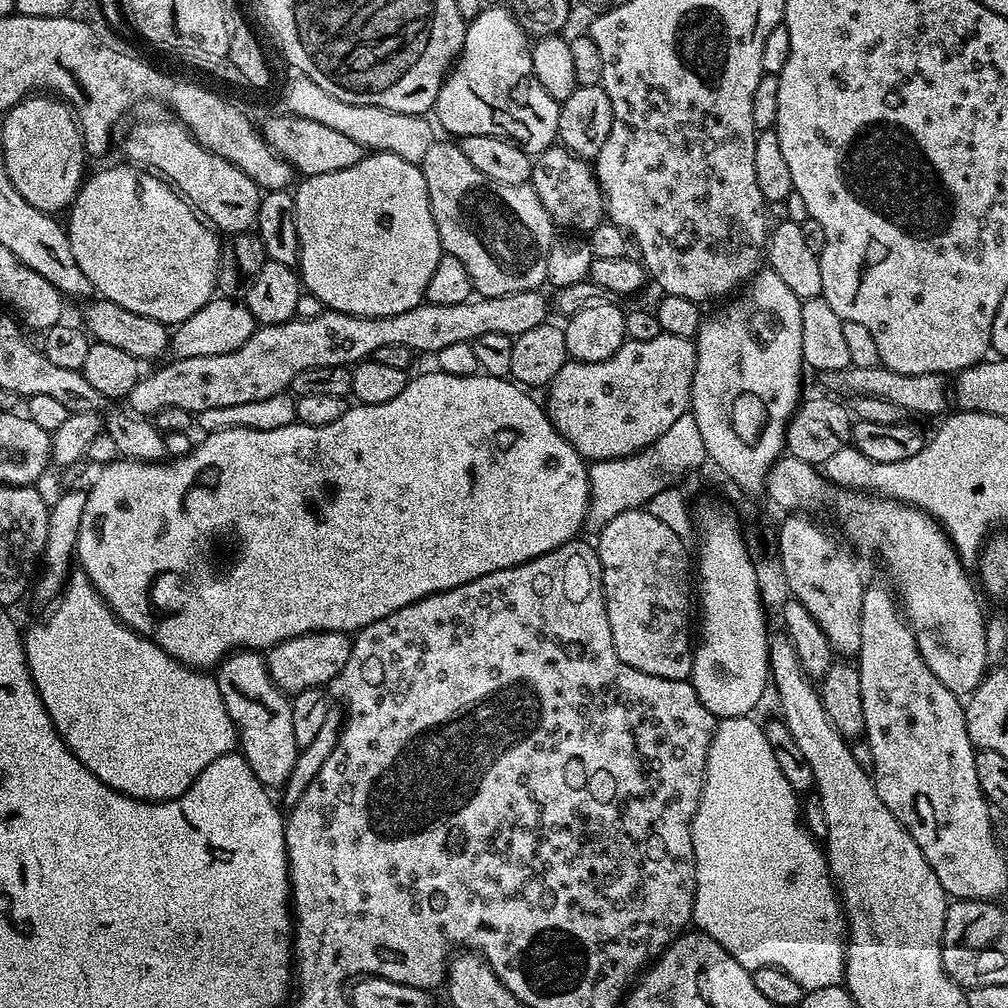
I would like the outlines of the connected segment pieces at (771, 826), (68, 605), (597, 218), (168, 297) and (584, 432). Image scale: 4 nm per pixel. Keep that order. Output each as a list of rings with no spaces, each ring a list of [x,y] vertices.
[[[751,715],[723,717],[723,719],[717,723],[716,731],[712,733],[712,741],[708,747],[708,761],[704,767],[704,789],[700,795],[698,810],[692,819],[692,853],[696,856],[696,901],[692,907],[692,918],[695,927],[699,929],[699,931],[705,932],[710,938],[714,938],[714,942],[718,942],[718,946],[722,946],[722,950],[726,950],[726,954],[733,956],[738,962],[738,966],[742,966],[748,972],[754,973],[760,968],[777,968],[786,974],[790,974],[790,978],[794,978],[794,982],[798,982],[798,986],[802,986],[805,990],[834,988],[844,979],[844,946],[846,943],[846,921],[844,919],[844,909],[836,890],[836,882],[832,879],[832,871],[828,868],[828,857],[825,849],[808,833],[808,829],[805,828],[802,823],[802,804],[798,799],[798,794],[790,786],[790,782],[786,782],[786,774],[782,774],[777,760],[774,759],[774,750],[770,746],[770,742],[766,742],[766,734],[764,733],[763,727],[761,727],[759,723],[756,725],[752,719],[753,717]]]
[[[76,570],[69,575],[67,585],[56,606],[57,608],[41,624],[32,624],[23,633],[26,662],[34,686],[46,706],[46,714],[50,714],[50,718],[54,722],[56,732],[78,758],[78,762],[82,762],[82,766],[86,766],[86,770],[90,770],[90,774],[94,774],[102,783],[118,790],[123,796],[133,796],[135,800],[153,802],[173,800],[196,781],[198,774],[202,770],[206,770],[206,766],[210,766],[210,762],[214,762],[214,758],[222,758],[237,747],[238,729],[234,726],[234,722],[226,710],[226,702],[222,702],[222,690],[218,690],[215,675],[178,662],[170,654],[166,654],[166,650],[159,648],[153,640],[149,640],[146,636],[140,636],[134,629],[124,625],[113,614],[112,607],[106,604],[98,594],[98,590],[84,571]]]
[[[563,146],[547,148],[535,157],[530,183],[542,206],[546,206],[546,214],[553,225],[560,227],[561,224],[564,228],[573,228],[573,233],[587,234],[605,219],[604,196],[600,192],[593,165],[572,155]]]
[[[123,163],[104,168],[93,176],[91,173],[81,184],[80,192],[67,213],[70,250],[74,250],[74,259],[78,261],[82,274],[90,278],[93,289],[100,292],[103,299],[169,326],[181,324],[213,299],[221,237],[217,229],[205,223],[167,180],[151,170]]]
[[[661,331],[660,336],[650,338],[650,342],[625,339],[624,345],[602,362],[582,362],[569,358],[562,370],[554,374],[551,384],[547,385],[546,411],[558,434],[562,434],[562,438],[566,438],[566,442],[570,442],[570,446],[574,446],[585,461],[635,456],[651,446],[659,436],[666,434],[666,430],[670,430],[670,426],[674,426],[674,422],[689,411],[695,365],[695,343],[684,336]]]

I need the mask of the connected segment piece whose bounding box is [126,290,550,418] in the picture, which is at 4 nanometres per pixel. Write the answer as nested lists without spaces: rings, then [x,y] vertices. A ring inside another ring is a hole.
[[[522,290],[514,294],[473,298],[458,306],[438,306],[425,302],[410,310],[402,310],[402,314],[389,316],[355,316],[326,310],[314,318],[293,318],[281,324],[265,324],[257,327],[256,332],[250,334],[250,338],[246,338],[246,342],[242,342],[242,346],[230,354],[173,359],[172,364],[166,365],[165,368],[160,368],[149,376],[148,373],[141,375],[134,390],[126,397],[126,404],[133,413],[145,418],[151,417],[166,406],[179,406],[181,410],[197,414],[211,407],[240,406],[243,403],[257,402],[280,393],[287,393],[294,378],[298,378],[302,370],[314,370],[314,366],[355,366],[362,360],[372,358],[375,351],[382,346],[408,347],[412,354],[436,354],[446,346],[471,342],[481,338],[482,334],[502,334],[515,338],[526,334],[526,330],[534,330],[534,326],[549,319],[550,300],[542,293],[540,290]]]

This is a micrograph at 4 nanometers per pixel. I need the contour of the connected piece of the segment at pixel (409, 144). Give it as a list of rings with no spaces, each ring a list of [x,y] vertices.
[[[296,74],[293,77],[284,88],[285,113],[310,118],[310,122],[322,122],[322,126],[331,126],[333,130],[339,130],[341,134],[346,134],[346,138],[358,142],[372,152],[398,154],[411,164],[419,164],[426,158],[426,150],[430,150],[434,142],[434,135],[432,136],[434,124],[427,115],[411,116],[386,110],[382,106],[362,106],[342,102],[342,98],[326,94],[326,90],[322,90],[322,86],[318,86],[318,82],[314,82],[309,76]]]

